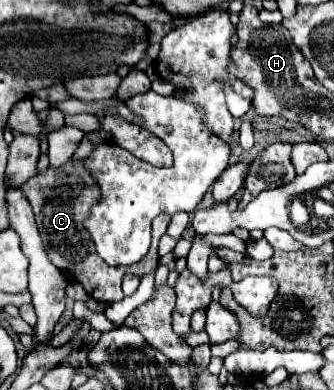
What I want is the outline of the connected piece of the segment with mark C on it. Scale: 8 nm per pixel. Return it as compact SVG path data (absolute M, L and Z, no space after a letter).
M70 161L62 169L48 169L46 173L34 175L26 185L22 185L22 195L26 195L28 203L34 209L36 215L36 225L40 229L40 237L44 241L46 253L50 261L64 273L70 275L70 279L78 281L92 299L102 301L102 303L114 303L124 297L122 293L122 277L124 273L136 273L136 275L146 275L148 271L156 269L158 265L158 241L166 233L166 227L170 223L170 217L164 215L160 225L152 225L152 255L144 257L140 263L130 265L130 267L110 267L106 265L98 253L92 247L90 235L82 229L82 219L88 217L88 211L94 203L100 199L100 189L96 187L92 175L84 169L82 161Z

